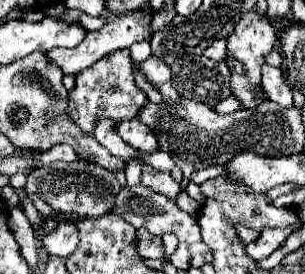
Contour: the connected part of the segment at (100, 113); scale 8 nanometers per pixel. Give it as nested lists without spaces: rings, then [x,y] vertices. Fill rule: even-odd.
[[[123,49],[113,51],[111,55],[99,59],[93,67],[89,67],[89,71],[83,71],[81,75],[75,77],[75,87],[73,91],[69,91],[71,109],[67,109],[67,115],[85,135],[93,135],[93,129],[99,119],[111,119],[115,123],[135,119],[145,107],[145,103],[147,95],[137,87],[129,51]]]

